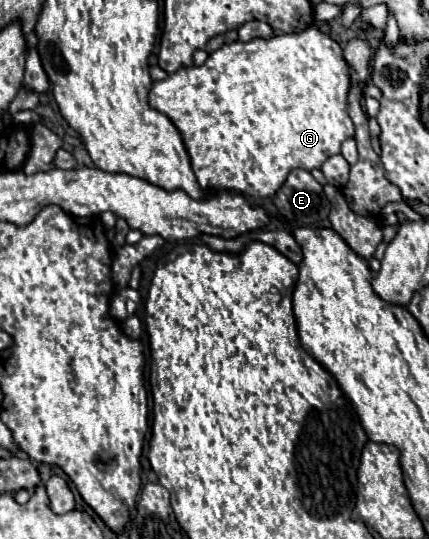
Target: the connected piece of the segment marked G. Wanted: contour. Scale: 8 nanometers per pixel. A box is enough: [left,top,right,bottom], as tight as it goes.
[149,25,353,198]

